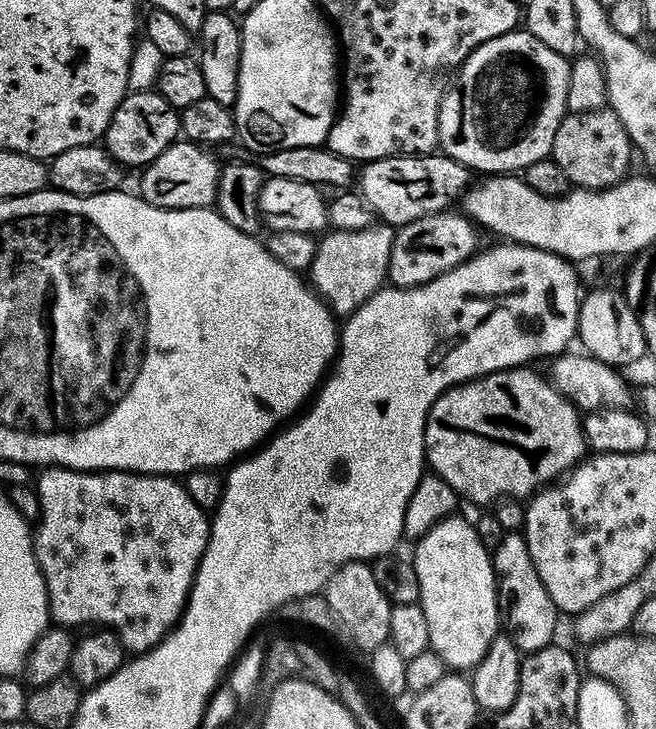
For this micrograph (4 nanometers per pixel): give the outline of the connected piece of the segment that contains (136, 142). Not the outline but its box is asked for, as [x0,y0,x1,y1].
[102,92,180,170]

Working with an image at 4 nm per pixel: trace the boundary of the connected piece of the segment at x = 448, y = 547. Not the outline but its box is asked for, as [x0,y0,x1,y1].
[411,514,502,670]

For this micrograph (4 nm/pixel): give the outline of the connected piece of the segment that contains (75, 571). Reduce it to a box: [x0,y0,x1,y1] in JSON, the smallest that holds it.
[34,466,209,654]

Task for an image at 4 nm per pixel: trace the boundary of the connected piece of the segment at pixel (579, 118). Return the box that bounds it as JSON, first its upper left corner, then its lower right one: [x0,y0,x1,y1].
[550,106,634,188]

